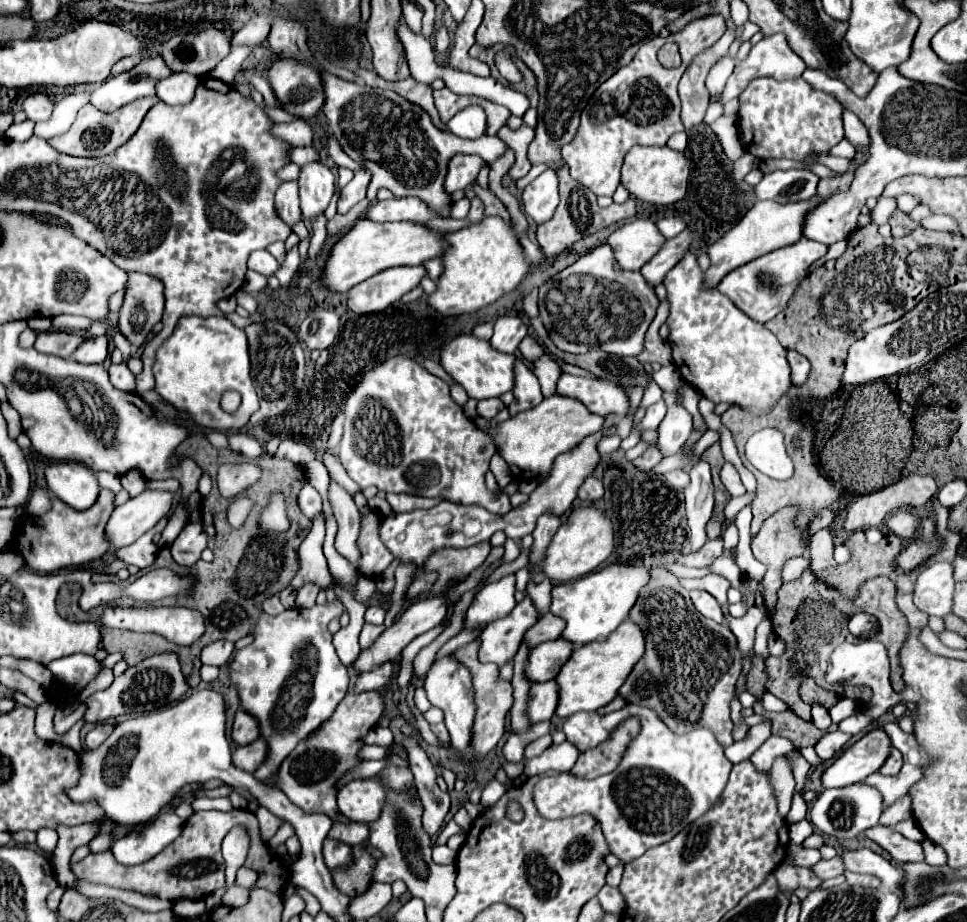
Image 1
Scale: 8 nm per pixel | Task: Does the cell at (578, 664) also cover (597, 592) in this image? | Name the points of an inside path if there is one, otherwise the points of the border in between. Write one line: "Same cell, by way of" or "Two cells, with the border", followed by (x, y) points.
Two cells, with the border (576, 648), (587, 643), (604, 641), (609, 635), (614, 634), (615, 629), (623, 621), (629, 618)

